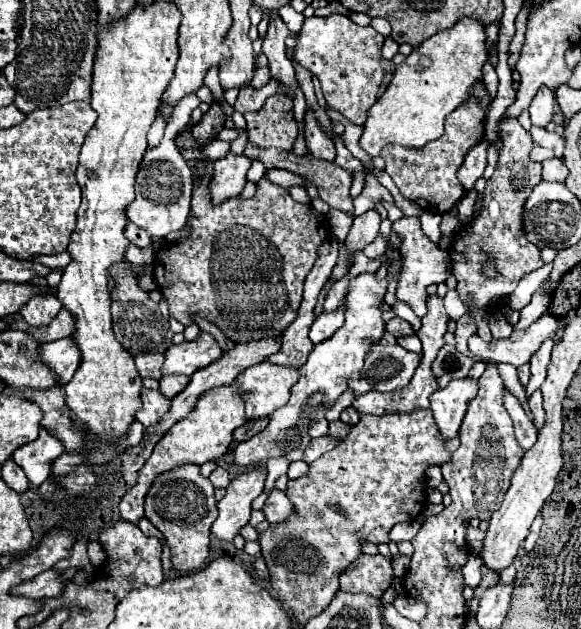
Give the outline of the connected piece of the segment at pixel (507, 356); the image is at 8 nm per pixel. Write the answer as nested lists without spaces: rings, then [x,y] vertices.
[[[545,313],[543,317],[539,317],[529,329],[525,331],[513,331],[511,337],[507,339],[493,339],[493,341],[483,341],[479,335],[473,335],[469,339],[469,351],[483,359],[483,361],[495,361],[495,363],[511,363],[515,367],[527,363],[531,359],[531,355],[539,349],[539,345],[547,339],[547,337],[553,337],[557,331],[561,329],[561,321],[557,317],[553,317],[551,313]]]

